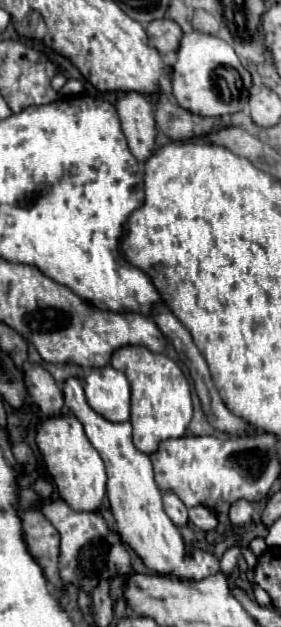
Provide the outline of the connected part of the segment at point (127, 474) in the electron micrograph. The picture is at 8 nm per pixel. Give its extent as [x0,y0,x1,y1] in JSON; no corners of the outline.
[63,377,219,579]

